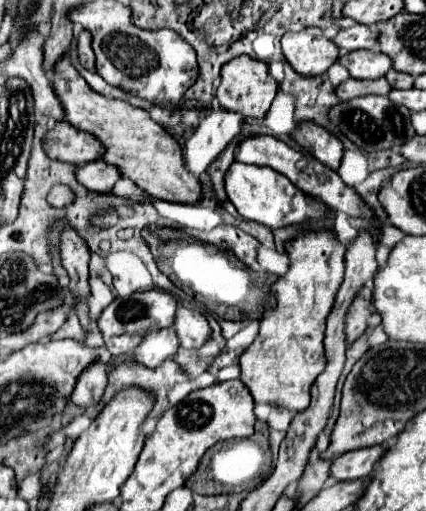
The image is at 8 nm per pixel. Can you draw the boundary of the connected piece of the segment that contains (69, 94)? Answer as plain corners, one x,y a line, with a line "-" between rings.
63,54
61,60
57,60
57,64
53,66
53,90
63,106
69,124
99,138
105,148
101,160
115,166
123,174
123,178
129,178
145,194
159,200
181,204
197,204
201,200
201,182
185,168
181,146
157,122
153,122
145,110
135,108
123,100
105,98
91,90
85,78
79,76
79,72
73,68
67,54

